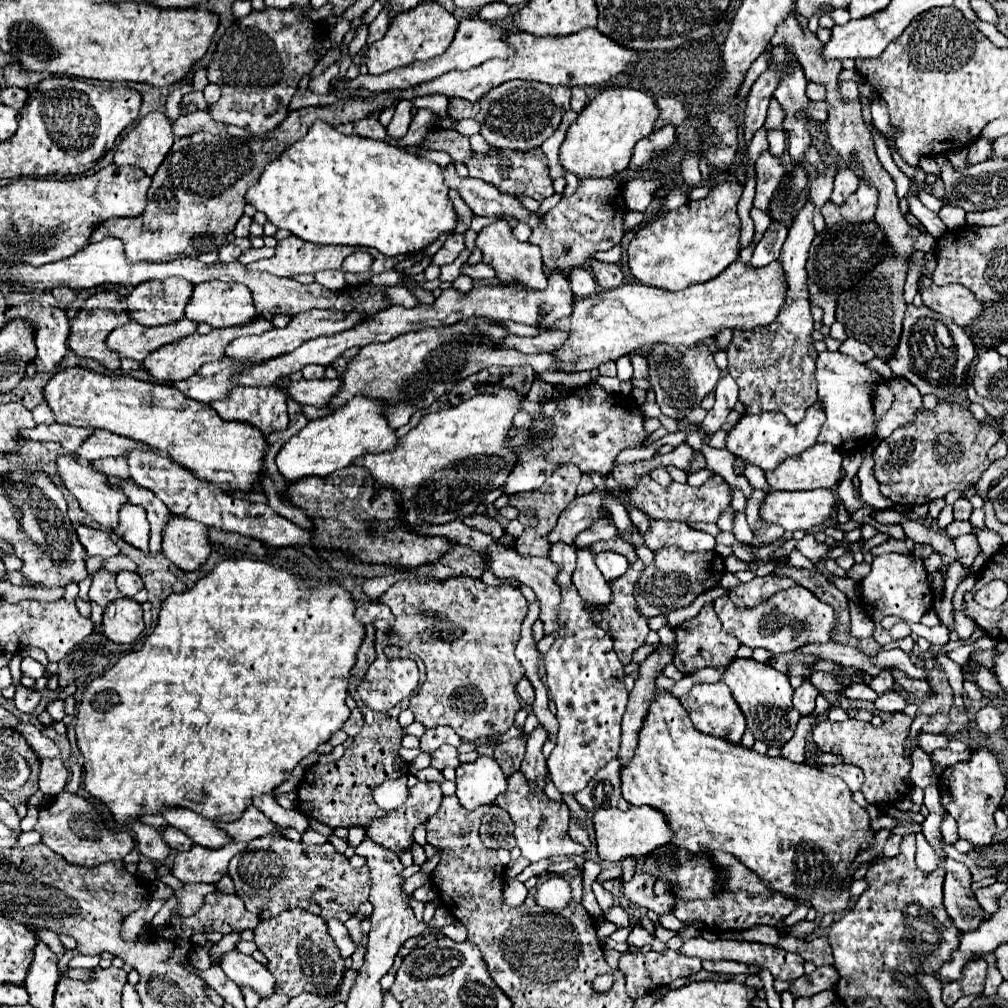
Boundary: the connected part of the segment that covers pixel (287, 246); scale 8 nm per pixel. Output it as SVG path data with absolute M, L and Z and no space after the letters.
M288 236L276 244L276 254L266 260L248 264L252 270L266 270L274 276L296 276L302 272L320 272L320 270L340 270L342 260L352 254L354 246L320 246L308 244L298 236Z

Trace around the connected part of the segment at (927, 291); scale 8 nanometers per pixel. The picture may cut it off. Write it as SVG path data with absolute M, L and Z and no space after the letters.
M960 284L918 288L922 290L922 300L928 308L934 308L942 316L952 318L958 326L968 326L984 310L984 302Z

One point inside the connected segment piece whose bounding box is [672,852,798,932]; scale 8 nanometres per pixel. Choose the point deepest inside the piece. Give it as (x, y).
(746, 902)

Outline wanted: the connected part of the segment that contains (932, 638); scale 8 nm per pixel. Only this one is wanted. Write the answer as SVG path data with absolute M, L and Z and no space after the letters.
M912 623L910 629L916 636L925 638L934 646L944 646L948 642L948 630L942 624L928 627L921 623Z

